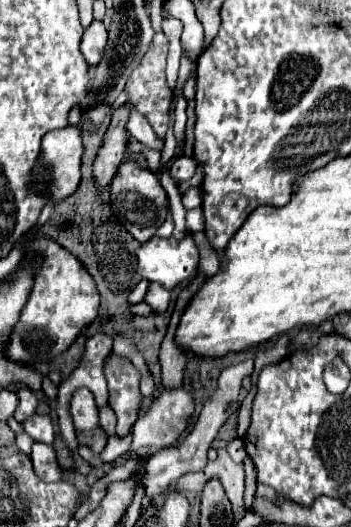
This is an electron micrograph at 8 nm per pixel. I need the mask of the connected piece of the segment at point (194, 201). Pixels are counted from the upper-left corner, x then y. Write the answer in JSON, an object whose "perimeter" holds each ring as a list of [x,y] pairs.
{"perimeter":[[[189,188],[189,190],[183,194],[183,204],[185,204],[187,210],[201,206],[201,200],[203,200],[203,198],[201,198],[201,190],[199,190],[199,188]]]}

